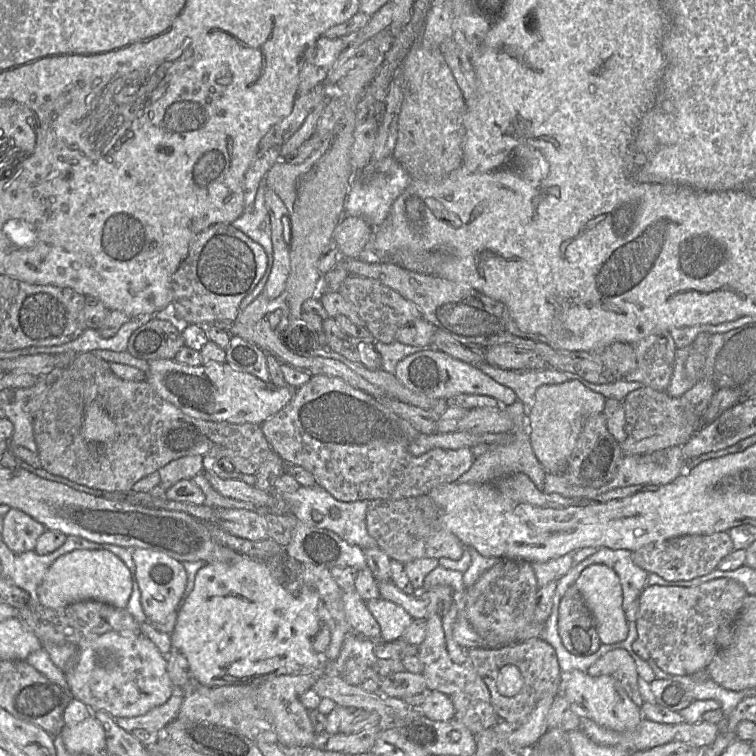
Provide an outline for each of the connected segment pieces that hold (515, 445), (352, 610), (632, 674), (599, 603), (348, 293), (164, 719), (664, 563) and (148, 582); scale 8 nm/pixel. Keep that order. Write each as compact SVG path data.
M517 400L514 404L505 407L512 420L510 441L497 445L485 453L475 457L471 467L463 473L457 483L482 484L490 483L511 473L523 473L527 475L534 484L543 490L547 471L534 454L529 437L528 407Z
M356 590L344 591L342 599L351 632L372 640L380 640L380 626L369 611L366 601Z
M614 649L607 652L594 662L587 672L591 676L609 675L616 678L639 708L643 704L635 662L626 650Z
M595 564L584 569L574 584L594 617L601 643L615 644L623 641L628 634L628 622L623 610L623 593L617 574L606 565Z
M348 275L341 283L338 292L353 305L365 322L365 327L371 332L374 341L393 342L400 328L415 319L421 318L421 312L412 301L372 278Z
M183 690L175 691L164 704L154 707L141 716L119 717L114 720L120 728L127 732L134 729L158 732L178 717L183 697Z
M719 533L713 536L684 535L669 540L649 543L631 552L634 564L649 574L656 574L664 580L690 581L712 572L726 556L733 551L733 542L727 533Z
M136 548L132 558L143 612L149 619L164 623L182 598L187 585L186 570L180 561L149 549Z

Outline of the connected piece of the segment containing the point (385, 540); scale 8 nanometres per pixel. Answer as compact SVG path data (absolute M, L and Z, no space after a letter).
M428 494L401 499L371 500L366 510L366 526L379 548L391 560L403 564L420 558L459 559L463 554L463 543L447 529L442 510Z

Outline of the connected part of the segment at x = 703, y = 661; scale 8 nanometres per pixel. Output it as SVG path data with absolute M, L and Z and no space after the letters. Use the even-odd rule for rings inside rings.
M717 579L693 588L647 586L639 597L637 638L660 670L675 676L691 676L706 670L718 650L718 632L734 624L747 596L746 589L733 579Z

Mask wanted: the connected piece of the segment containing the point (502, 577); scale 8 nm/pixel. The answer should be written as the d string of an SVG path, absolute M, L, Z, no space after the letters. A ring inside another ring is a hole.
M499 559L484 572L480 578L461 595L461 609L475 632L486 641L488 648L496 648L515 641L516 635L532 624L538 585L532 564L521 559Z

